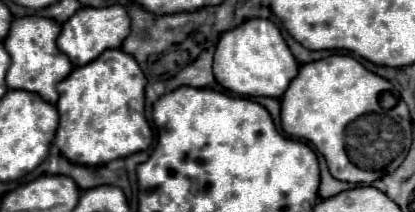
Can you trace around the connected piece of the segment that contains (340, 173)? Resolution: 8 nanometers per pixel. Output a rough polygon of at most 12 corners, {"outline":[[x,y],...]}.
{"outline":[[350,55],[304,63],[281,127],[310,141],[340,181],[383,171],[346,153],[350,121],[380,111],[392,83]]}

